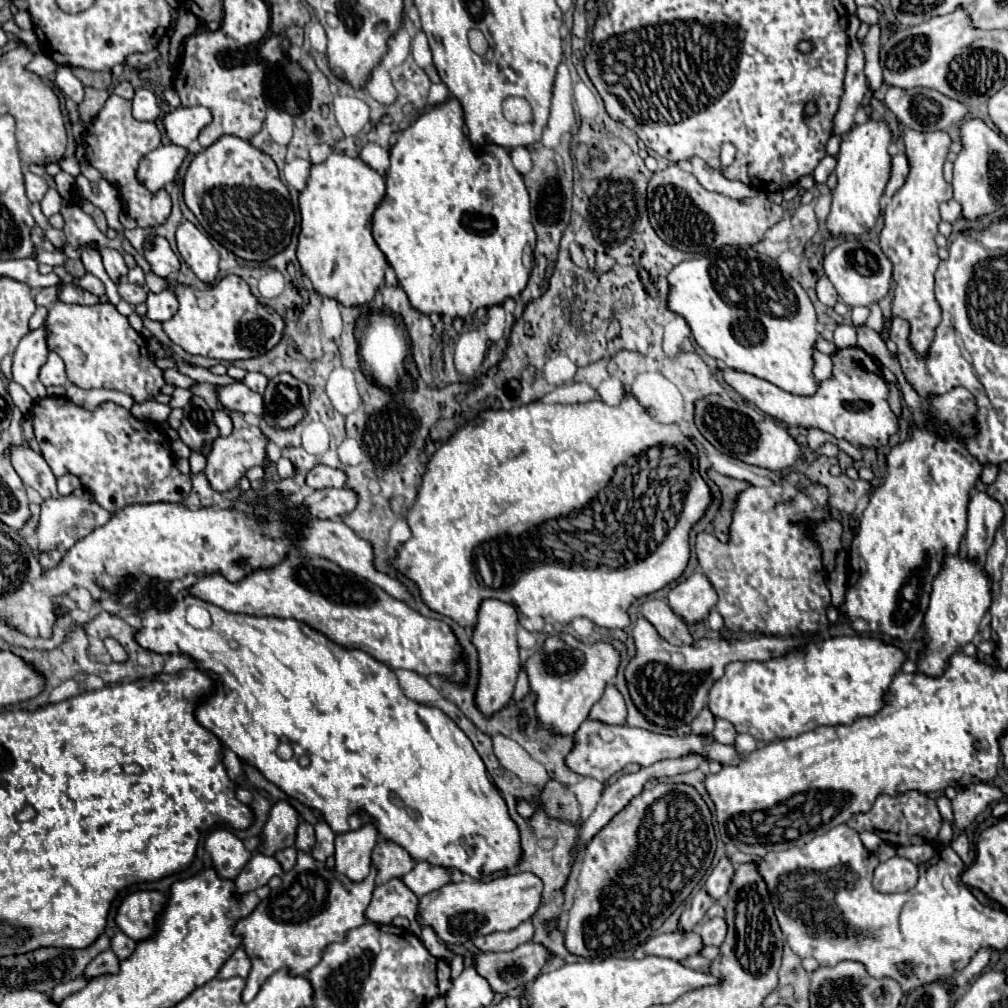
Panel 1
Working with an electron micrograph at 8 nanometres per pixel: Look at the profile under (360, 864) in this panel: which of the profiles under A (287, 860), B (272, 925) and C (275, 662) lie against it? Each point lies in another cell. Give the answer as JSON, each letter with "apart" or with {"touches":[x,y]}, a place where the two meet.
{"A":"apart","B":{"touches":[348,878]},"C":{"touches":[361,827]}}

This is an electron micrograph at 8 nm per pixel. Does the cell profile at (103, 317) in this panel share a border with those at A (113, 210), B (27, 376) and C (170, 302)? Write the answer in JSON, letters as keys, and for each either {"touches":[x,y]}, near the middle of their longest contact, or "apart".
{"A":"apart","B":{"touches":[46,337]},"C":"apart"}

